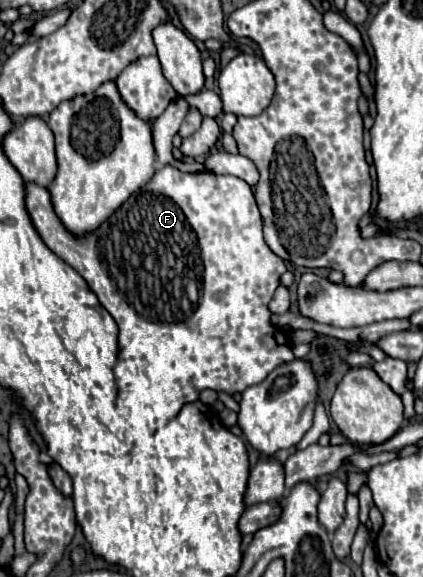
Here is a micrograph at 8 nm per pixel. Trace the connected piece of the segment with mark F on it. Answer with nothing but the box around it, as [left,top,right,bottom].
[25,164,295,440]

